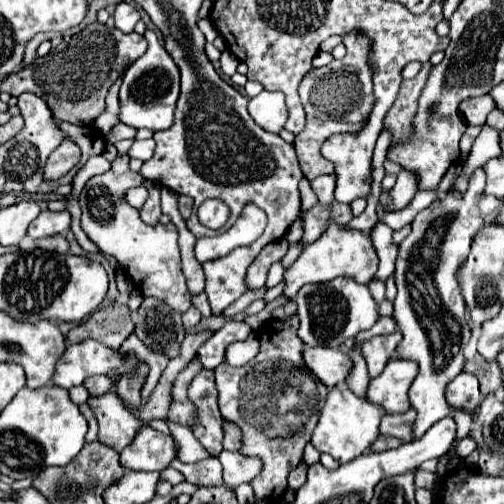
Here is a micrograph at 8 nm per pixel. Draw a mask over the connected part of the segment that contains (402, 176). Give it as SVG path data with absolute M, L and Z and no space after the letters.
M401 171L397 175L397 181L395 181L391 193L389 193L391 195L391 205L385 207L385 211L389 213L389 211L399 211L399 209L407 207L415 193L417 193L417 179L415 179L415 175L411 175L409 171Z

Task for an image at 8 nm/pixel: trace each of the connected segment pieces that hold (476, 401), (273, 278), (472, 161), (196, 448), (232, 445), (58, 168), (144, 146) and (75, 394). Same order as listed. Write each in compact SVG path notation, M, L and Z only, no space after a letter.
M459 373L445 391L447 403L453 409L463 409L469 413L475 413L481 405L481 395L479 395L479 383L477 377L471 373Z
M273 263L271 265L271 269L269 269L269 275L267 275L267 283L265 283L265 287L275 287L277 283L281 283L283 281L283 265L281 263Z
M483 125L483 131L481 131L479 137L475 139L473 149L471 149L471 153L469 153L465 165L463 165L463 171L461 171L459 177L457 177L457 181L461 181L461 183L453 183L451 189L453 189L453 191L459 191L459 193L465 193L465 191L467 191L467 185L469 185L469 183L465 183L465 181L471 177L473 169L475 169L477 165L485 165L489 159L497 157L499 153L501 153L499 133L493 131L493 127Z
M165 420L171 435L178 446L177 458L183 463L197 463L210 457L201 443L195 438L193 432L188 427Z
M225 423L225 437L223 437L223 449L237 451L239 449L239 427Z
M65 141L49 156L47 167L45 167L45 179L55 181L55 179L63 177L71 167L77 165L79 157L81 157L79 147L75 147L71 141Z
M137 141L129 149L129 157L147 161L147 159L153 157L153 149L155 149L155 141Z
M77 385L77 387L71 387L71 389L69 389L69 399L71 399L75 405L81 405L81 403L85 403L85 401L89 399L89 393L87 393L87 389L85 389L83 385Z

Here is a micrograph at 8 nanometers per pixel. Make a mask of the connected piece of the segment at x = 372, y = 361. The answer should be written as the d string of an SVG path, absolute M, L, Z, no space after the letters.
M395 331L391 335L381 335L381 337L373 337L369 341L365 341L361 345L361 351L363 351L363 357L367 364L369 377L377 377L383 367L387 365L387 361L391 359L395 347L399 345L401 341L401 333Z

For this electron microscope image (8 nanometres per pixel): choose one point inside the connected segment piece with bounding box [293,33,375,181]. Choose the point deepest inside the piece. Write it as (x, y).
(338, 98)

